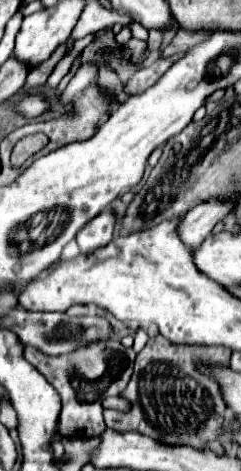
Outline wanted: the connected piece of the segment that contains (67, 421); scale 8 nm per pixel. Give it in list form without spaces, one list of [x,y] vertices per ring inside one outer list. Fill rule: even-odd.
[[[115,336],[103,338],[101,342],[91,342],[81,346],[79,350],[49,356],[33,346],[25,346],[23,356],[29,364],[33,364],[47,382],[59,392],[61,396],[61,414],[59,414],[59,434],[65,438],[93,438],[105,432],[103,422],[103,406],[101,402],[109,396],[119,396],[123,386],[127,386],[133,374],[135,350],[125,348]]]

